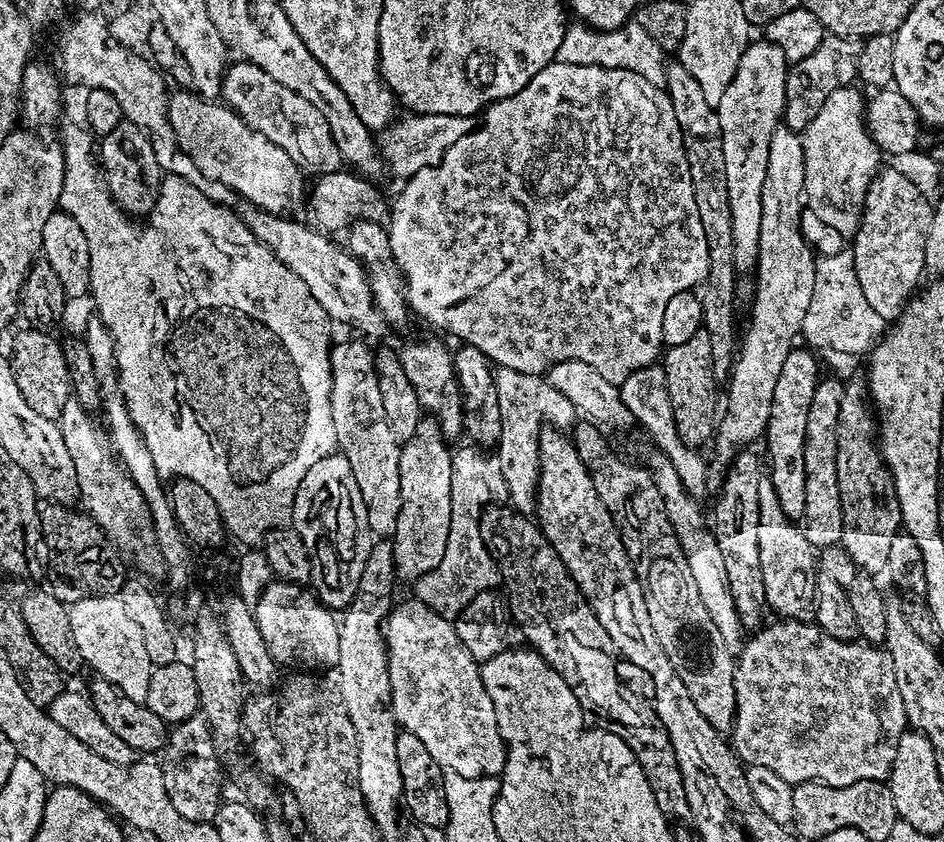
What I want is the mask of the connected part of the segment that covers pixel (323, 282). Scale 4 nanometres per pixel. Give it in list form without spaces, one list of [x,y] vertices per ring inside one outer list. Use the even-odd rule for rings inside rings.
[[[223,184],[222,203],[219,207],[225,210],[234,209],[235,215],[240,217],[248,231],[254,234],[254,238],[271,250],[290,272],[298,274],[304,288],[310,292],[313,303],[319,305],[321,313],[327,319],[330,317],[336,322],[346,324],[365,337],[372,336],[380,331],[382,326],[385,327],[384,317],[376,310],[365,265],[361,264],[350,251],[343,247],[340,249],[332,241],[331,235],[315,227],[307,228],[306,225],[299,224],[296,218],[281,218],[275,212],[263,212],[248,200],[241,199],[240,205],[232,208],[236,203],[238,203],[236,192]]]

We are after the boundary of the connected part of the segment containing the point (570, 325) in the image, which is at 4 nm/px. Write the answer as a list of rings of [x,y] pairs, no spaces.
[[[553,62],[547,64],[518,94],[514,94],[505,100],[498,100],[483,109],[482,117],[484,121],[479,121],[478,126],[473,127],[470,134],[458,138],[450,150],[440,159],[440,163],[427,168],[418,170],[418,174],[407,177],[403,181],[404,189],[393,199],[390,204],[390,215],[386,220],[386,229],[388,231],[390,250],[393,251],[394,263],[403,277],[404,295],[407,299],[409,309],[416,312],[428,324],[433,324],[436,328],[441,328],[444,332],[449,332],[452,336],[457,336],[457,341],[474,346],[486,354],[493,365],[510,367],[511,370],[522,371],[527,375],[536,373],[547,373],[549,368],[554,367],[558,362],[567,360],[577,360],[586,362],[586,366],[594,366],[602,378],[606,378],[611,384],[619,385],[634,370],[647,368],[648,365],[657,363],[658,357],[662,352],[664,339],[662,338],[662,313],[666,310],[666,302],[674,298],[674,294],[695,289],[703,285],[704,280],[708,277],[708,255],[706,254],[706,238],[702,234],[702,222],[698,219],[698,205],[694,203],[694,186],[690,182],[690,170],[686,162],[686,150],[682,142],[682,130],[678,126],[678,118],[674,118],[674,106],[670,102],[667,92],[663,87],[656,87],[642,78],[641,74],[636,74],[631,70],[624,69],[606,69],[596,65],[566,65]]]

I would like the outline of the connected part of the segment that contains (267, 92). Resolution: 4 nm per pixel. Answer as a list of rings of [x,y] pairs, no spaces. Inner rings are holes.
[[[229,63],[222,77],[223,103],[243,118],[246,126],[258,130],[258,134],[266,134],[266,138],[270,138],[276,146],[282,146],[282,150],[286,150],[286,154],[290,154],[290,158],[294,158],[296,165],[305,173],[341,171],[340,147],[332,136],[324,109],[314,106],[314,102],[305,98],[303,91],[274,82],[274,78],[270,78],[270,74],[257,64],[239,63]]]

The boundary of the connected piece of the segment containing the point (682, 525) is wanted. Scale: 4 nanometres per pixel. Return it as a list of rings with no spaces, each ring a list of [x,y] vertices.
[[[656,454],[652,464],[650,463],[650,471],[654,478],[654,486],[658,486],[658,494],[662,494],[662,502],[666,506],[666,518],[670,518],[670,526],[674,526],[674,534],[678,534],[680,545],[686,554],[686,562],[690,562],[690,574],[694,574],[694,582],[698,585],[698,595],[702,598],[702,603],[706,605],[714,626],[722,630],[722,638],[726,638],[728,647],[733,650],[739,649],[746,633],[740,624],[734,598],[730,594],[726,565],[722,562],[722,550],[718,550],[718,542],[706,519],[706,512],[704,516],[703,510],[696,505],[699,504],[697,497],[691,496],[686,490],[669,456]]]

